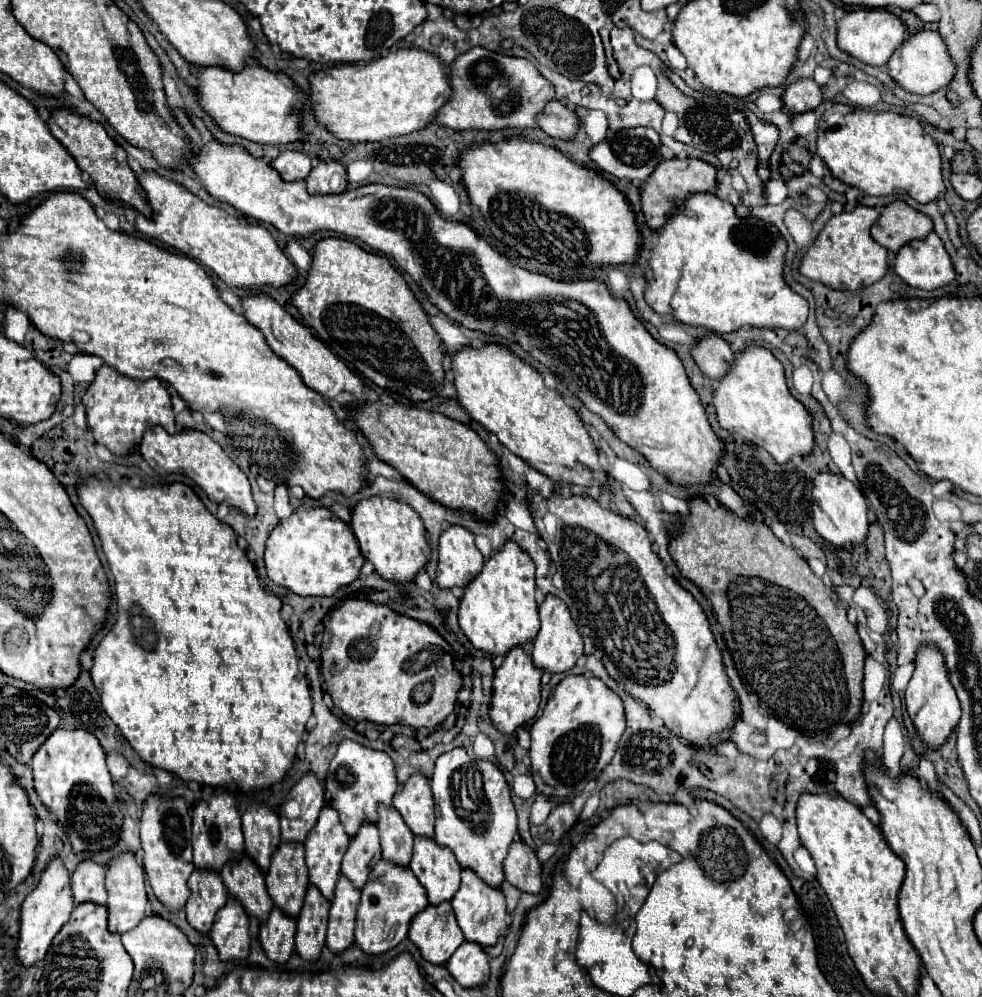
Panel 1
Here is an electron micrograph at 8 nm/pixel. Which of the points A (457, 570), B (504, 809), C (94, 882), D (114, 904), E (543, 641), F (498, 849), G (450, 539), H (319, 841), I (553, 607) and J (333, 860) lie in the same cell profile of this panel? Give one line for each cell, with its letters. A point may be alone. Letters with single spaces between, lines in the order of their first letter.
A G
B F
C
D
E I
H J

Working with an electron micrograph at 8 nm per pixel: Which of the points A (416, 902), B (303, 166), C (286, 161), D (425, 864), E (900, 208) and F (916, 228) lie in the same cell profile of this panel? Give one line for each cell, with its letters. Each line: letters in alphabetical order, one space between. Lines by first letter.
A
B C
D
E F

